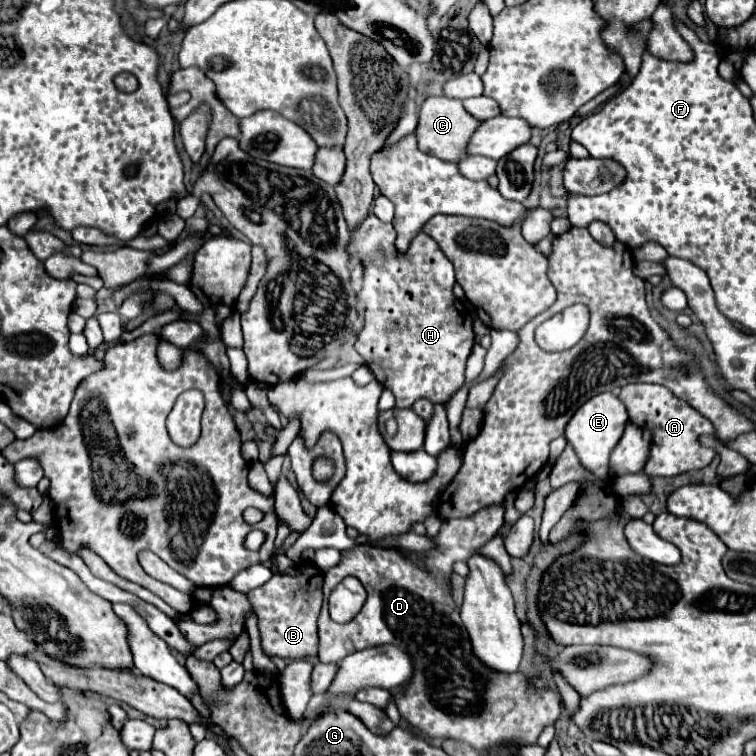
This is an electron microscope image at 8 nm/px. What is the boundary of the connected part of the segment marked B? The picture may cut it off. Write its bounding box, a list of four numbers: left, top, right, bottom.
[248,562,324,660]

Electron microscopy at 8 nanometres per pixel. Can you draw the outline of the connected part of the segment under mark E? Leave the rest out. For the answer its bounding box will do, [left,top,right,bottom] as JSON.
[566,392,628,480]

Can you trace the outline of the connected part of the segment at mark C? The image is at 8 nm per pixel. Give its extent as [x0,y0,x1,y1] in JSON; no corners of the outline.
[416,96,480,162]

